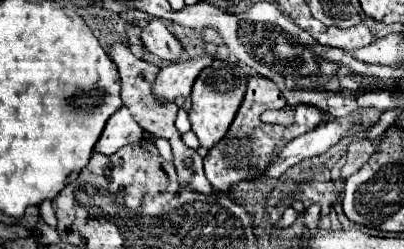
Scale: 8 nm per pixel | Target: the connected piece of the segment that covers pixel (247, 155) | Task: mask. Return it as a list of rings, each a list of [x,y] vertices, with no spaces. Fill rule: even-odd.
[[[251,75],[247,79],[247,91],[245,91],[241,109],[237,111],[231,127],[227,129],[227,135],[209,151],[209,155],[203,161],[205,163],[205,175],[207,175],[207,179],[215,191],[229,193],[245,181],[255,183],[255,179],[265,173],[267,165],[283,151],[283,147],[289,141],[293,141],[295,137],[303,135],[303,133],[313,131],[325,119],[323,111],[319,111],[317,107],[311,107],[311,105],[299,105],[297,107],[295,123],[291,127],[271,125],[271,123],[263,123],[259,119],[263,111],[281,109],[283,105],[285,105],[283,95],[279,93],[279,87],[271,79],[267,79],[263,75]]]

